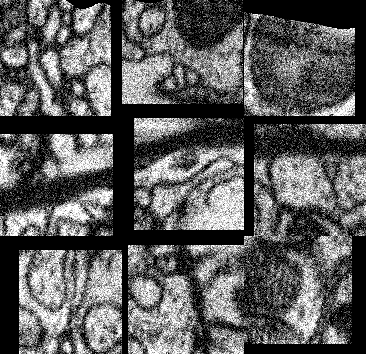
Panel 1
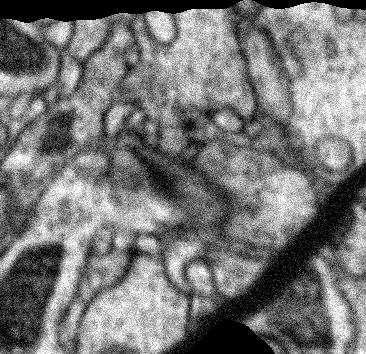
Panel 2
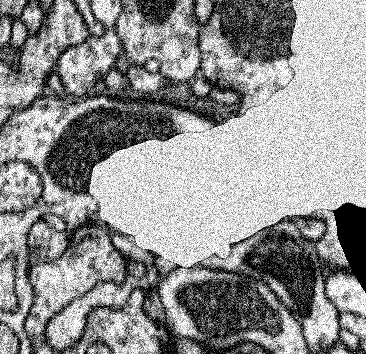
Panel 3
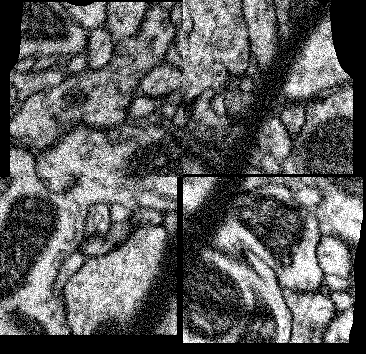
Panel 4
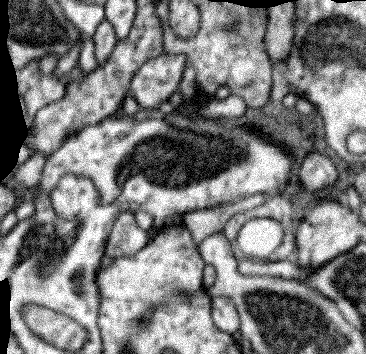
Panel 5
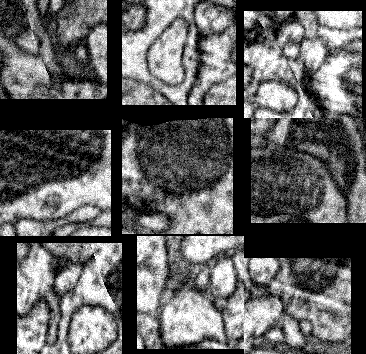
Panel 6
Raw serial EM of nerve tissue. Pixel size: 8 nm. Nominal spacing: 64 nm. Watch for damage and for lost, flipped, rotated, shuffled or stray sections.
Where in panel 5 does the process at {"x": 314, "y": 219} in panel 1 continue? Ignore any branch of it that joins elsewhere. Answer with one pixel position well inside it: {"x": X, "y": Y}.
{"x": 365, "y": 289}

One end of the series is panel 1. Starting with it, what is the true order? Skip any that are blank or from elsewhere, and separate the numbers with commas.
1, 6, 3, 5, 4, 2

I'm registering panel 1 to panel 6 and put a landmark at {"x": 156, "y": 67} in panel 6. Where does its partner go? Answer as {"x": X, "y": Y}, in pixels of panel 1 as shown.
{"x": 37, "y": 285}

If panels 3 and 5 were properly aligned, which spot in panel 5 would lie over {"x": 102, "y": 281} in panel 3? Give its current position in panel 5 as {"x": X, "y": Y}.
{"x": 178, "y": 283}

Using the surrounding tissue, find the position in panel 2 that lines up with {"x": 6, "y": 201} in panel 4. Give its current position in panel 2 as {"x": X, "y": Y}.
{"x": 15, "y": 252}

